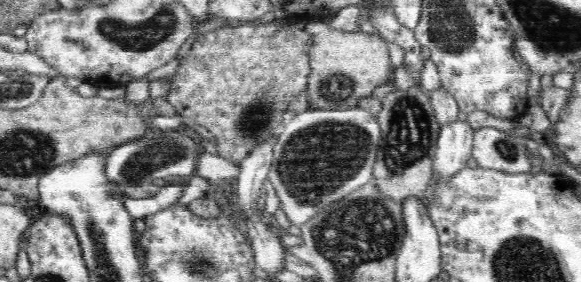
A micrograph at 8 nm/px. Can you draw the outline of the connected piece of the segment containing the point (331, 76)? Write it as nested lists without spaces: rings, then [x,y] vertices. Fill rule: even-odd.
[[[313,20],[305,29],[313,36],[314,43],[309,51],[310,71],[308,73],[307,94],[313,108],[347,108],[357,106],[357,100],[371,95],[375,87],[387,84],[393,76],[394,68],[389,60],[389,49],[381,36],[365,32],[339,31],[329,27],[326,21]]]

